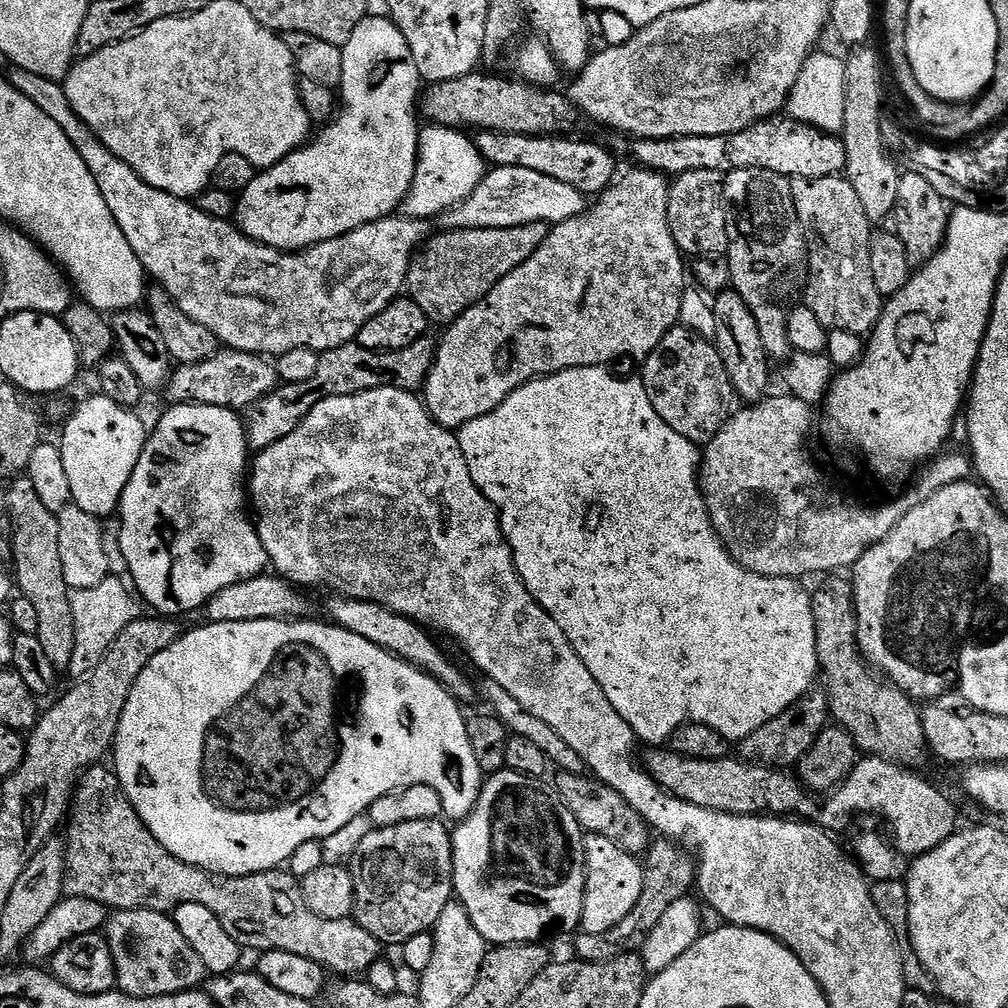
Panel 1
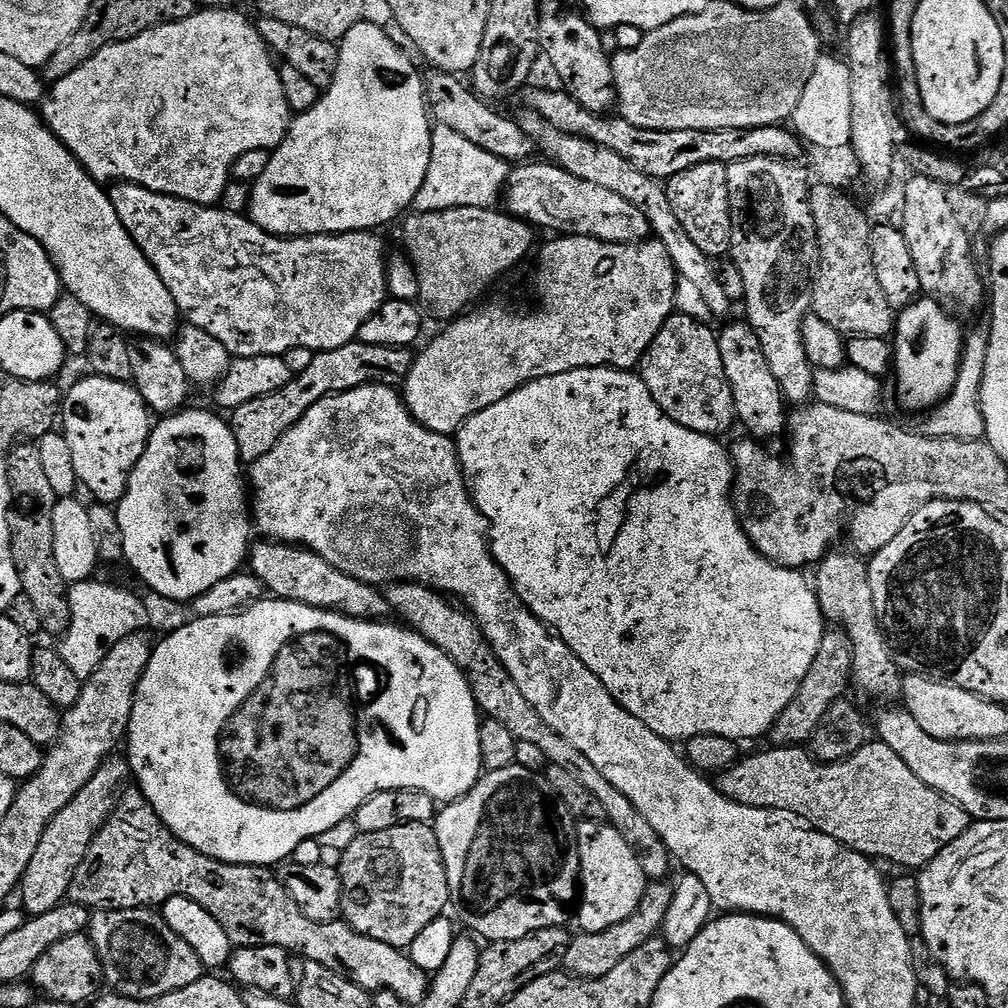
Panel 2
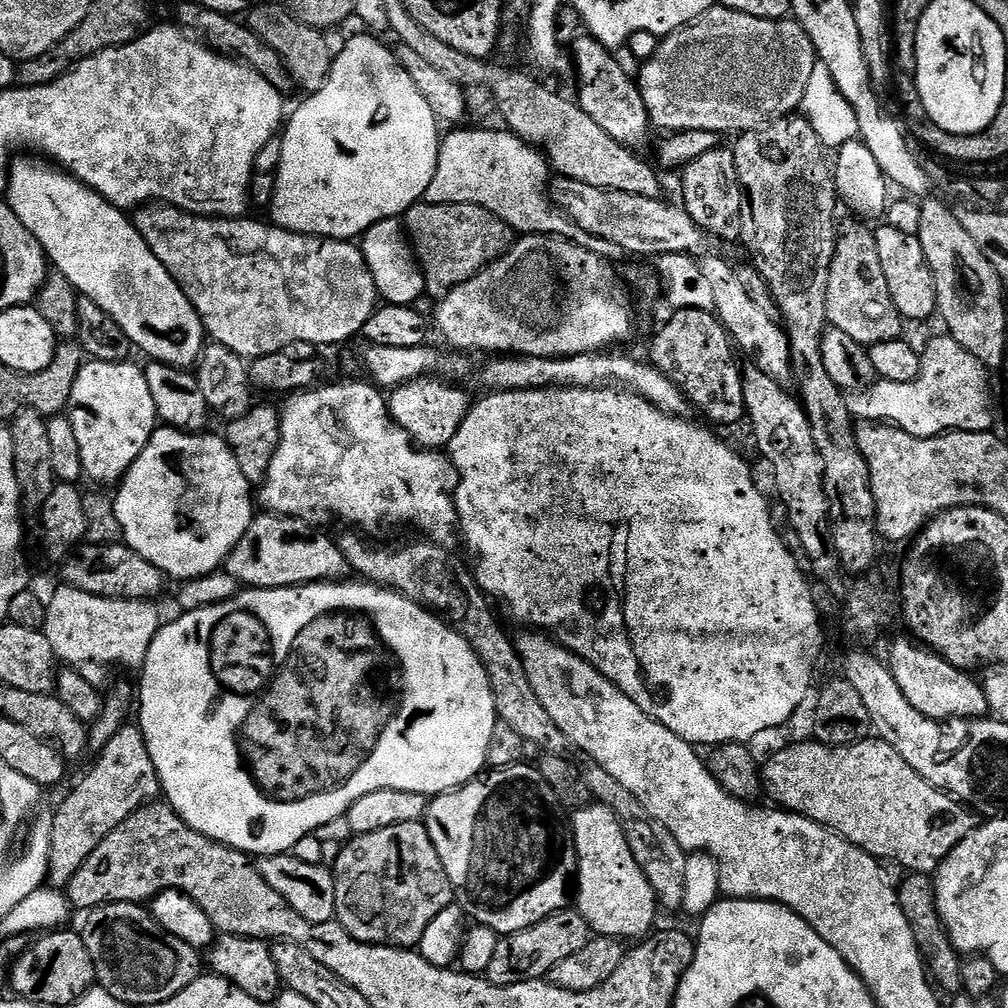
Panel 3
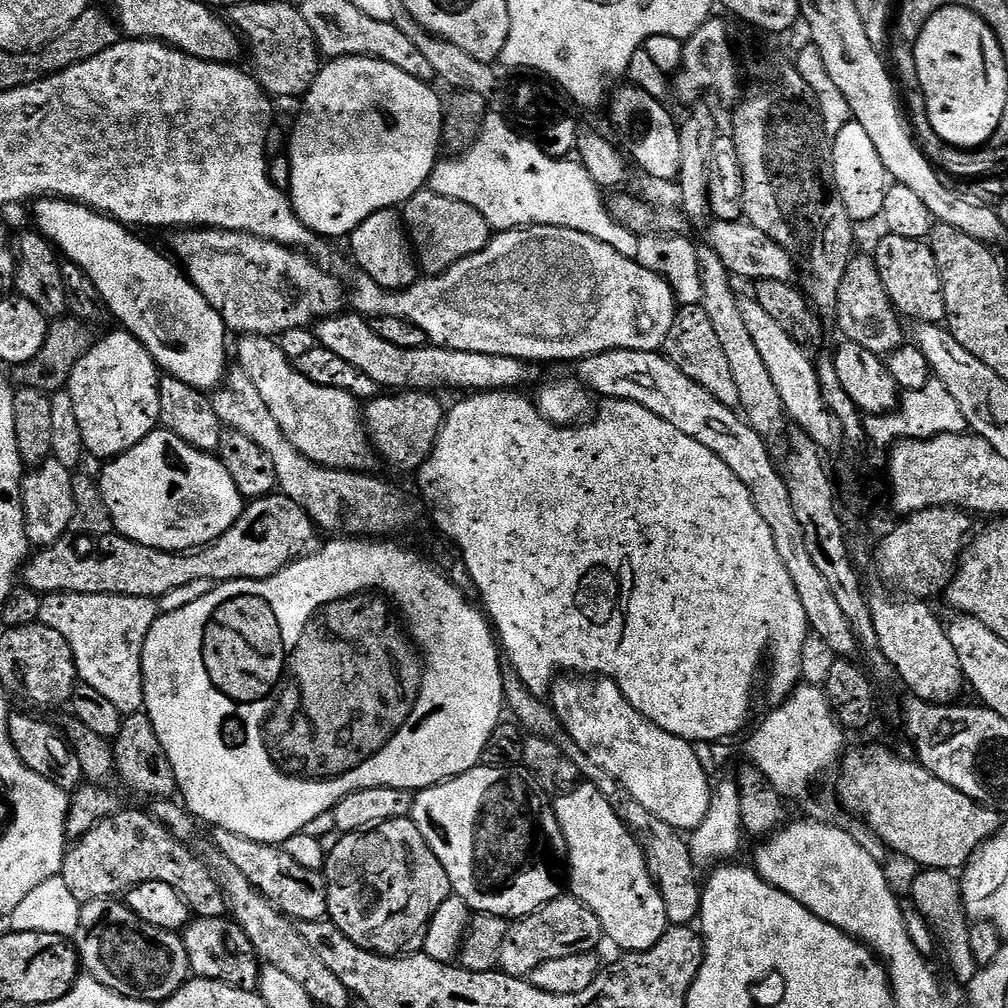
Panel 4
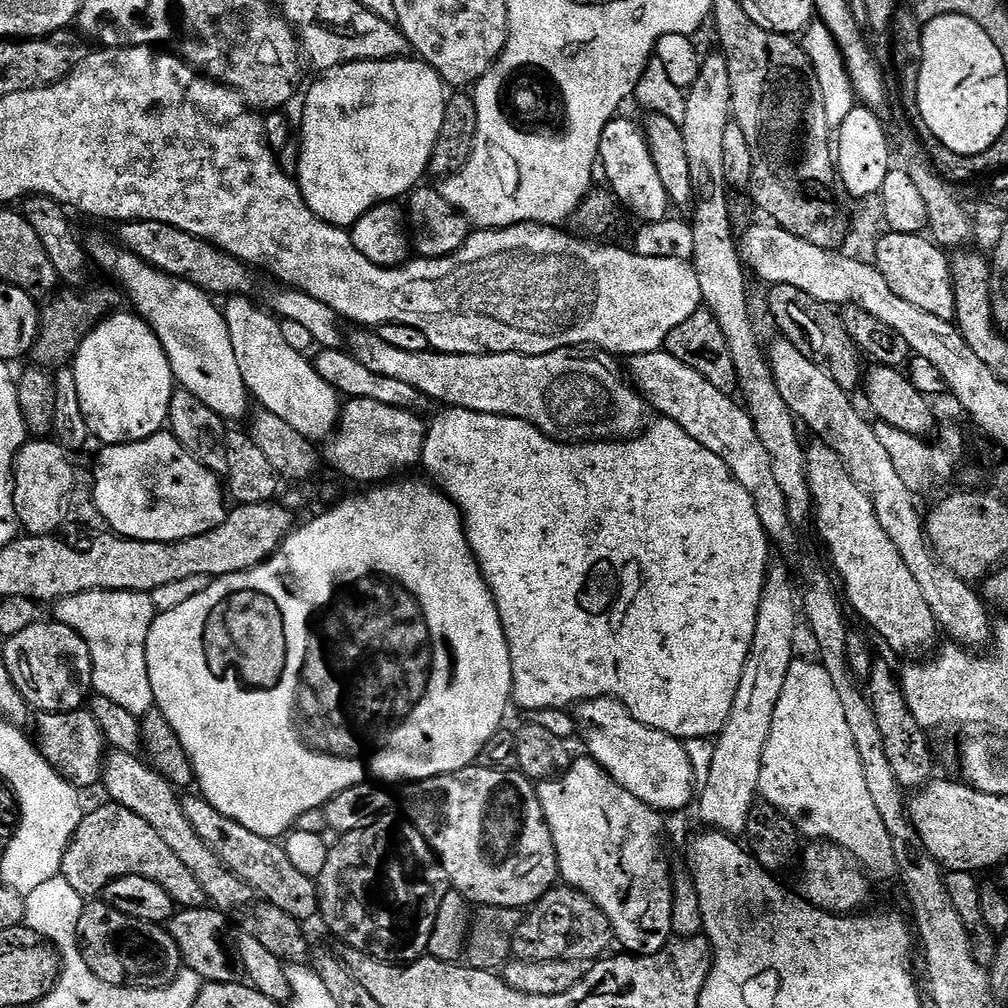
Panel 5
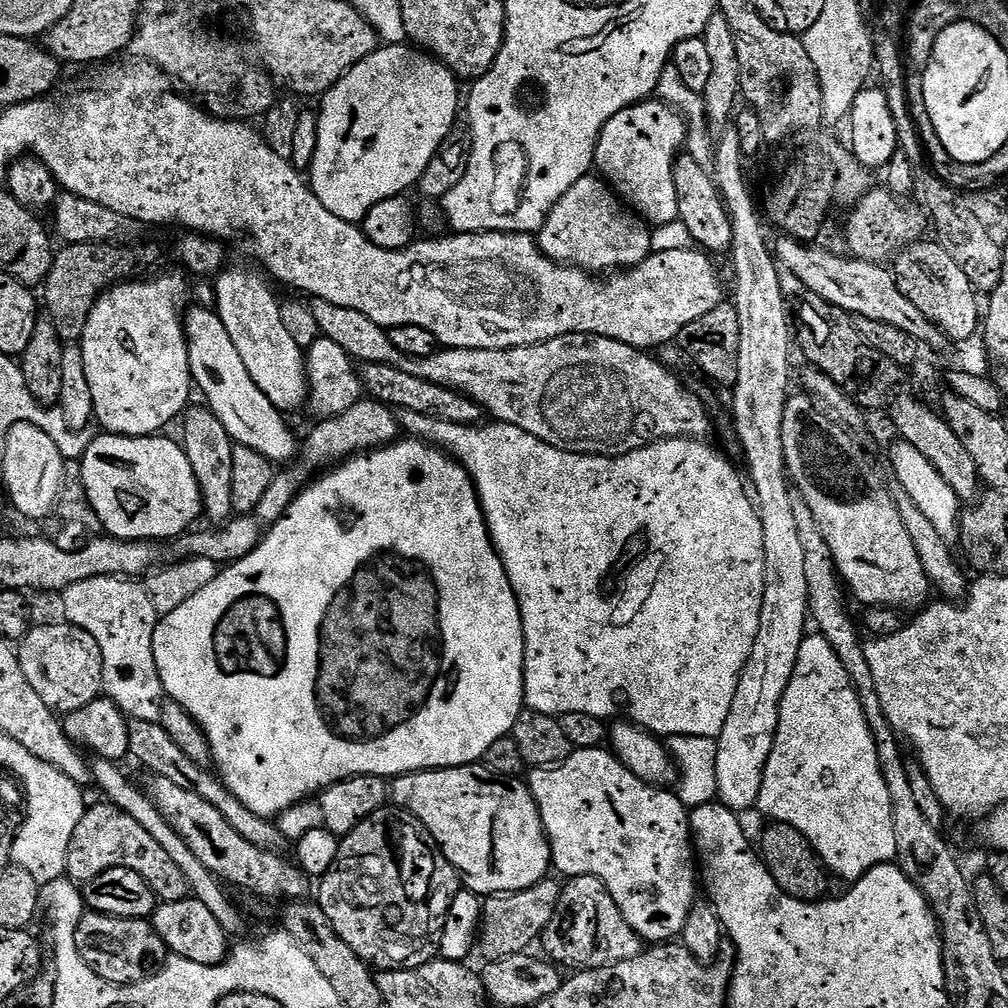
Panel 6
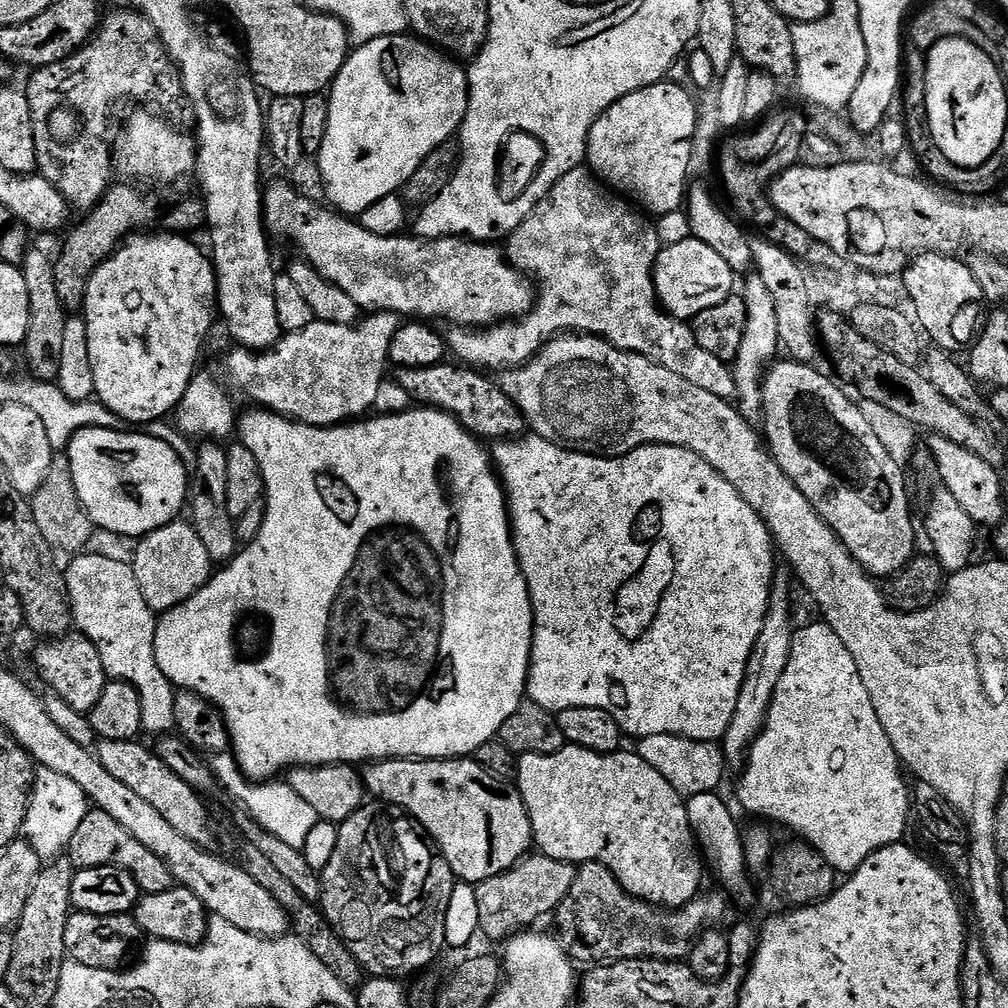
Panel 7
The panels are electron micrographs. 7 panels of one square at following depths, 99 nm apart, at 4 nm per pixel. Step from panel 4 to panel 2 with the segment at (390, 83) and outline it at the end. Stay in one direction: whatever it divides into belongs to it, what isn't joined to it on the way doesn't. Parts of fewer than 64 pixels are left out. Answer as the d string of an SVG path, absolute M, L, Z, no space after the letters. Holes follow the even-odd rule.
M361 22L356 24L352 29L350 29L346 35L344 35L343 40L339 41L338 47L340 50L340 57L338 58L338 70L334 74L332 79L332 85L329 88L323 89L320 101L312 107L310 110L299 113L293 119L291 128L288 129L288 136L280 143L278 147L272 152L272 157L270 158L270 166L266 166L266 170L262 173L262 178L258 178L252 184L252 201L247 210L247 215L250 219L256 223L259 228L266 230L272 236L282 236L285 238L291 238L293 236L331 236L338 232L366 232L369 230L380 230L383 224L388 224L391 220L399 221L401 217L405 215L415 205L416 195L418 190L422 190L422 182L426 182L428 177L428 171L430 170L430 154L432 153L432 129L434 127L433 121L430 119L430 113L428 110L428 102L424 94L424 77L422 75L421 69L416 69L416 64L395 44L394 41L388 37L389 33L385 29L374 26L373 24L367 22Z

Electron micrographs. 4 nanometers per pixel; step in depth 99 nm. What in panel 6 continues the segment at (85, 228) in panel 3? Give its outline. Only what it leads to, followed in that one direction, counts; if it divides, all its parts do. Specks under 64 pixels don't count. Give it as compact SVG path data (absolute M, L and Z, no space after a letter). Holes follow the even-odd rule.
M211 307L187 309L184 316L184 336L188 340L188 361L192 371L192 383L204 395L203 403L226 426L233 445L241 444L258 450L266 459L279 462L291 461L298 452L298 440L288 429L285 413L273 406L270 398L258 390L250 378L250 370L242 363L222 318Z

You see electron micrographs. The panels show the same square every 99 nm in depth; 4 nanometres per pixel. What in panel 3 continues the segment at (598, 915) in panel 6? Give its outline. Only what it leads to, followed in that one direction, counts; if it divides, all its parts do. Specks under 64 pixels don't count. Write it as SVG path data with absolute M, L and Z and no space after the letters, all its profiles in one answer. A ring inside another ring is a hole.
M569 906L546 917L542 922L509 936L500 936L498 950L490 958L486 978L492 984L517 984L527 980L543 980L562 958L582 950L590 938L586 918L575 907Z

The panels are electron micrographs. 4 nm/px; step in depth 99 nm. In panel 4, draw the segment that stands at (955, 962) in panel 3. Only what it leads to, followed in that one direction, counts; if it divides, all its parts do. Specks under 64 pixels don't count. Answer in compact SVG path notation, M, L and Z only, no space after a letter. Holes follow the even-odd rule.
M925 868L917 873L912 880L912 904L920 911L921 918L936 931L937 938L944 943L948 964L956 975L955 983L967 986L978 967L974 960L973 948L970 946L972 924L962 902L959 879L947 868Z

